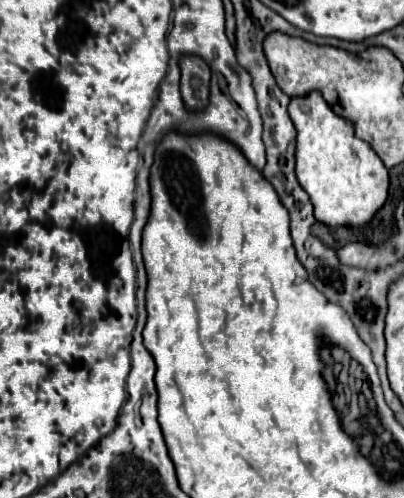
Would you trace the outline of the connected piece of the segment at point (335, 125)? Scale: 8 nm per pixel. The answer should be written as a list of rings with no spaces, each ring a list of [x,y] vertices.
[[[310,92],[304,98],[292,98],[290,118],[298,130],[296,176],[308,192],[314,216],[326,226],[366,226],[384,206],[388,198],[388,168],[370,144],[356,138],[354,128],[344,118],[336,116],[320,92]]]

